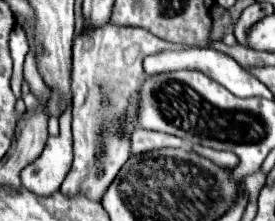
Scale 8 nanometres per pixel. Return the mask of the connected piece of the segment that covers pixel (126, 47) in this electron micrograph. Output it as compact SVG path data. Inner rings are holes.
M106 24L100 30L84 28L82 34L74 40L72 56L74 162L60 188L66 196L82 192L90 200L100 202L102 194L106 192L106 188L110 186L110 182L116 178L118 170L130 156L130 138L120 130L122 128L120 124L128 98L136 94L144 80L142 60L162 50L184 48L192 46L178 46L174 42L160 40L142 28L118 28L114 24ZM82 64L92 68L86 68L82 72Z

